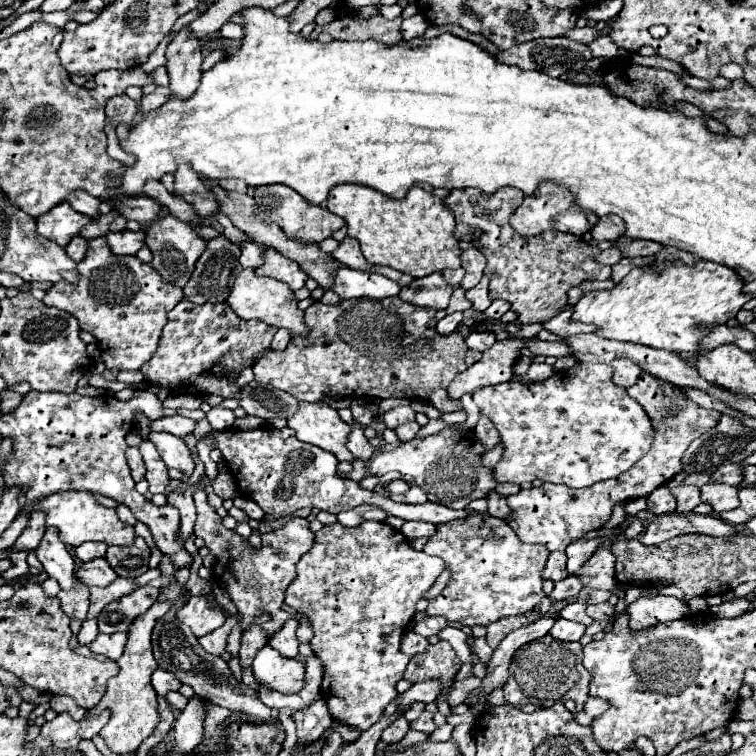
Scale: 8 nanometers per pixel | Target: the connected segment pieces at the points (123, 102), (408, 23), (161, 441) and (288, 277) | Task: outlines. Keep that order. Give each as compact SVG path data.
M126 94L122 96L114 96L108 100L106 104L106 116L114 122L114 124L132 124L134 118L136 118L136 112L138 112L138 106L134 100L130 100Z
M416 14L416 16L410 16L410 18L406 18L402 22L400 32L402 32L402 38L404 40L412 40L416 36L424 36L426 28L428 28L428 22L420 14Z
M150 432L150 440L156 444L156 450L160 452L162 460L168 468L178 468L184 474L192 474L194 462L190 456L190 450L186 442L178 436L172 436L168 432Z
M274 248L266 250L264 264L258 266L256 272L258 272L258 276L270 276L270 278L278 278L278 280L286 282L290 286L290 290L302 288L308 278L306 272L302 272L302 268L298 268L298 264L294 264L292 260L286 260L286 256L282 256Z

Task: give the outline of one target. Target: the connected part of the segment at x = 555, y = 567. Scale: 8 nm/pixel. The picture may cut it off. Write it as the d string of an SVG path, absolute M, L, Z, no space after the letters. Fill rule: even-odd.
M550 552L542 578L558 582L558 580L564 580L566 576L568 576L568 572L566 572L566 554L564 552Z

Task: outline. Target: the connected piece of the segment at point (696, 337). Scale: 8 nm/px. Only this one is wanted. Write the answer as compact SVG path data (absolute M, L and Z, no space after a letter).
M700 260L694 268L686 268L686 264L674 264L674 268L666 268L666 272L654 272L654 266L634 268L612 290L596 290L582 296L582 300L574 306L574 320L594 324L596 336L602 338L694 354L698 352L700 338L704 338L714 326L726 324L730 318L734 318L738 310L752 298L742 294L742 284L744 280L732 268L708 260Z

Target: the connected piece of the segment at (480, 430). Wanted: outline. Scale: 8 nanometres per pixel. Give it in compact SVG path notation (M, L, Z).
M480 416L478 424L476 424L476 428L474 428L474 434L476 434L476 438L482 442L482 446L486 448L486 452L490 452L490 450L500 442L496 428L494 428L494 426L490 424L490 420L486 420L484 416Z

